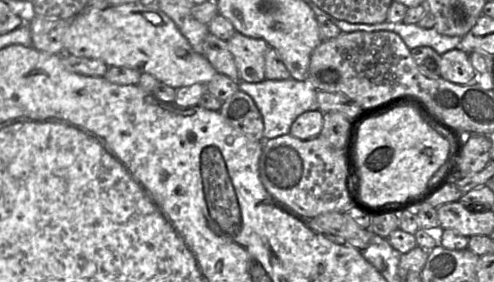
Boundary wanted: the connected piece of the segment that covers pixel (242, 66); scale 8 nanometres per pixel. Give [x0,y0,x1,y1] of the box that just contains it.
[227,31,269,83]

